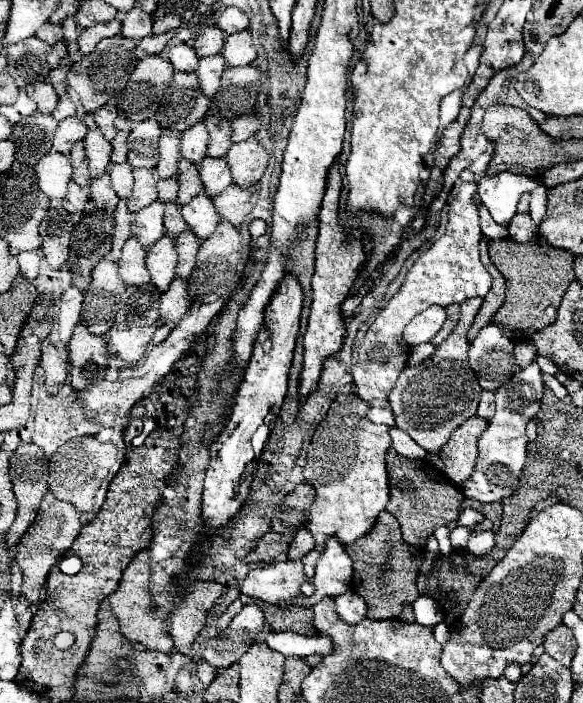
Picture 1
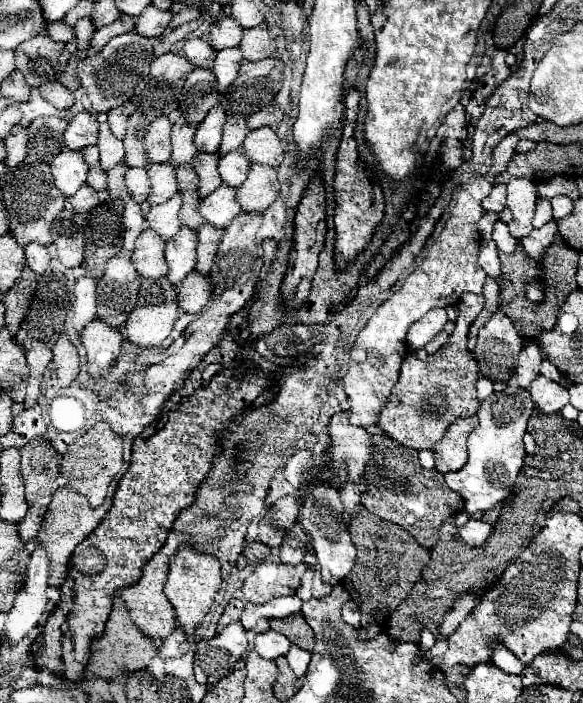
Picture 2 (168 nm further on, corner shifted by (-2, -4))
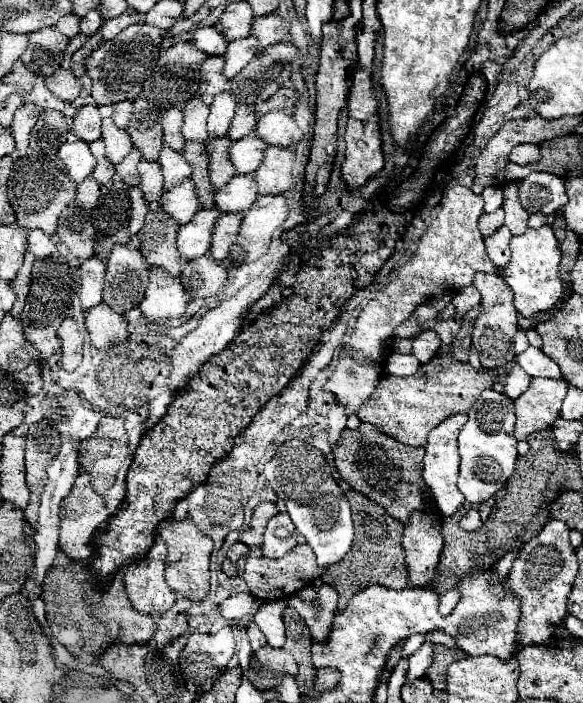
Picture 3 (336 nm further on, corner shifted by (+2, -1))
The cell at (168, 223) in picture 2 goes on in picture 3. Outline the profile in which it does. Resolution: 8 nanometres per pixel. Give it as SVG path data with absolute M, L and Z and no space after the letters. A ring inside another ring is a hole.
M185 179L171 191L165 191L159 199L159 209L171 215L177 225L185 225L199 211L195 199L195 185L191 185L191 179Z

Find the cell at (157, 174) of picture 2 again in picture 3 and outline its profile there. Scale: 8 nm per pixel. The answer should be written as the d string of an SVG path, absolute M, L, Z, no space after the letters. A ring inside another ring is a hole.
M163 147L161 153L159 153L159 165L161 165L161 171L163 171L163 189L169 191L173 189L175 185L179 185L185 177L191 175L191 167L189 163L183 159L181 153L175 153L171 151L169 147Z

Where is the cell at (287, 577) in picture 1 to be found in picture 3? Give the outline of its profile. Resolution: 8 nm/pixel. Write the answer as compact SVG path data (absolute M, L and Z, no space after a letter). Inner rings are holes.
M297 545L293 551L289 551L285 557L279 559L267 559L267 557L247 557L243 579L247 581L249 593L261 601L273 601L273 599L287 599L295 591L307 587L323 573L323 569L315 561L315 553L309 545Z

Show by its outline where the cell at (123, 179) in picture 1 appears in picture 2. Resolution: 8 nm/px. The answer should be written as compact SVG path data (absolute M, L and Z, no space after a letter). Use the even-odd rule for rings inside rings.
M129 168L125 174L125 184L127 184L131 196L135 198L135 202L139 202L139 204L147 202L147 196L151 192L151 184L149 184L145 168Z

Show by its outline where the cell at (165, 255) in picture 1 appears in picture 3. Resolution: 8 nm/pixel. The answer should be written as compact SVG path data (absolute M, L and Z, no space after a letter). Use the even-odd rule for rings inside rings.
M215 207L211 211L197 211L189 223L179 227L177 251L183 261L191 261L207 253L211 243L211 227L215 225L217 217L219 211Z

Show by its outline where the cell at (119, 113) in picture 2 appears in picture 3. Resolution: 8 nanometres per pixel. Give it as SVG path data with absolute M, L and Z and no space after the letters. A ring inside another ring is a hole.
M119 101L113 105L113 121L117 127L127 129L129 117L131 117L131 101Z

